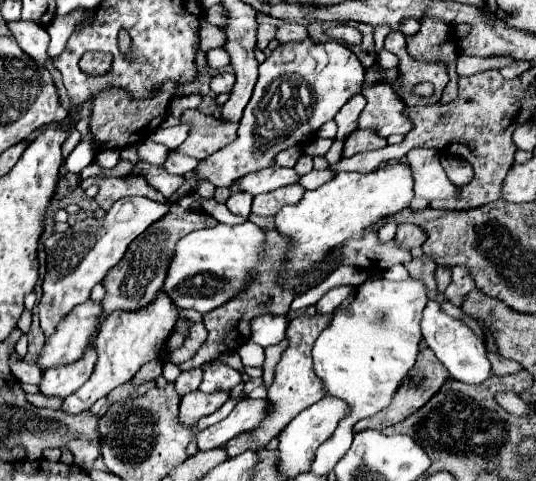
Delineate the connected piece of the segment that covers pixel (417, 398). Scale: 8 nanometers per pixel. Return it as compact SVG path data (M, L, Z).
M422 348L418 358L416 358L416 364L412 366L412 370L408 372L408 376L402 380L402 384L398 386L398 390L394 392L392 396L392 402L380 410L378 414L370 416L370 418L362 418L360 422L354 424L354 432L362 432L362 430L368 430L368 428L374 428L374 430L382 430L386 426L392 426L396 422L402 422L404 418L408 418L408 414L414 414L420 406L424 406L424 402L428 402L428 398L440 390L440 386L450 378L450 374L444 370L442 362L434 356L434 352L430 348Z

